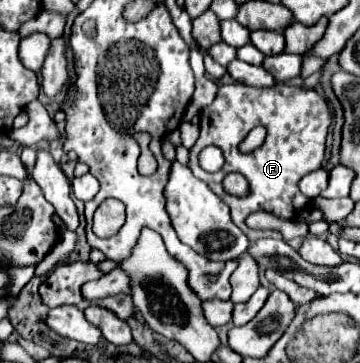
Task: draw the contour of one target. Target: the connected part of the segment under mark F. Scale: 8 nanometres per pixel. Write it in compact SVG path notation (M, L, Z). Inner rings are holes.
M235 82L235 84L219 86L217 98L201 110L199 118L201 118L199 122L201 136L195 142L195 146L189 150L187 166L191 168L191 172L225 200L225 204L231 208L233 222L245 232L249 242L255 242L259 238L281 238L281 232L277 230L253 230L245 226L245 218L251 212L265 210L285 220L297 220L299 214L309 208L311 200L301 194L299 180L305 174L323 166L325 138L333 122L333 114L327 100L315 90L307 90L297 84L277 84L273 88L261 90ZM255 126L267 128L265 142L253 152L241 152L239 144L245 140L247 132L251 132L251 128ZM209 144L219 146L225 154L225 166L217 174L203 172L197 162L197 154L201 152L201 148ZM229 172L239 172L247 178L249 196L243 198L229 196L223 190L223 178Z

